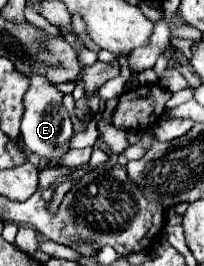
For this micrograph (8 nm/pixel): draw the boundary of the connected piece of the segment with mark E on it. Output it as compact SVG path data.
M28 75L28 79L30 79L30 89L24 95L26 111L22 119L22 141L38 157L46 157L58 163L58 159L68 151L66 147L68 139L74 135L70 115L62 105L62 93L52 83L40 79L40 75Z

